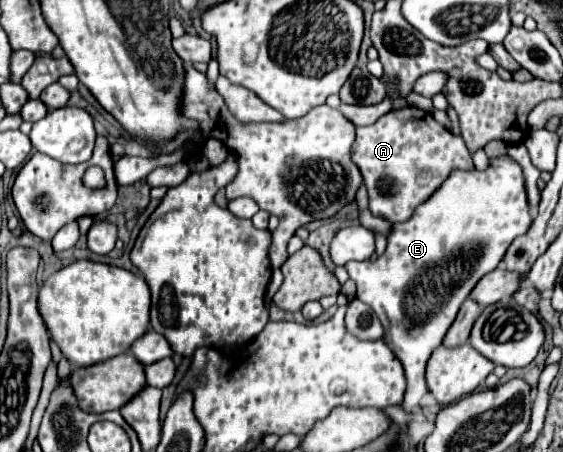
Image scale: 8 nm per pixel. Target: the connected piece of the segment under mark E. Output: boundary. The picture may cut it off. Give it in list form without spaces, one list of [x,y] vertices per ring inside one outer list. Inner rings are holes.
[[[511,157],[491,159],[487,171],[455,171],[405,223],[395,223],[387,239],[387,249],[375,261],[349,261],[345,265],[349,277],[357,283],[357,299],[367,303],[379,317],[385,333],[383,341],[397,355],[405,369],[407,391],[403,397],[403,411],[411,413],[423,395],[429,393],[425,381],[425,365],[431,353],[441,345],[451,327],[461,303],[467,299],[475,283],[493,271],[515,237],[525,233],[531,225],[529,205],[525,195],[525,181],[519,163]]]

